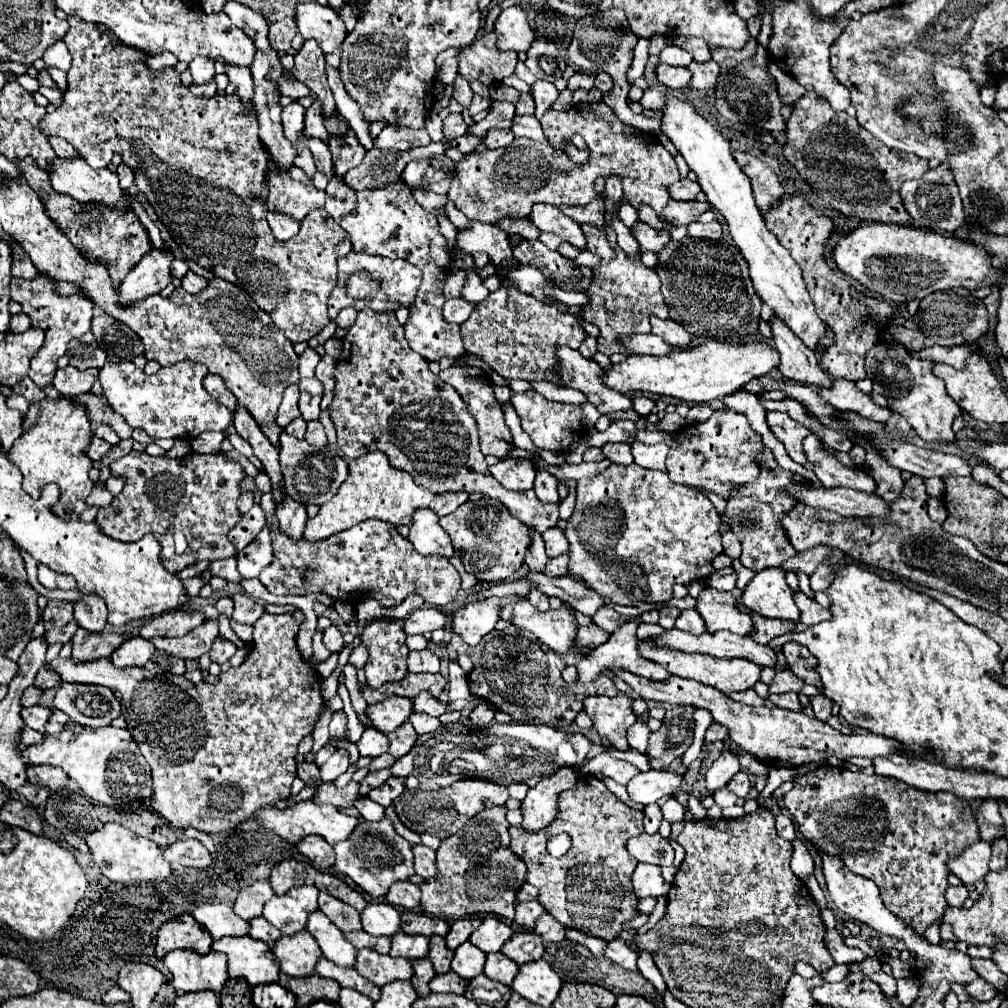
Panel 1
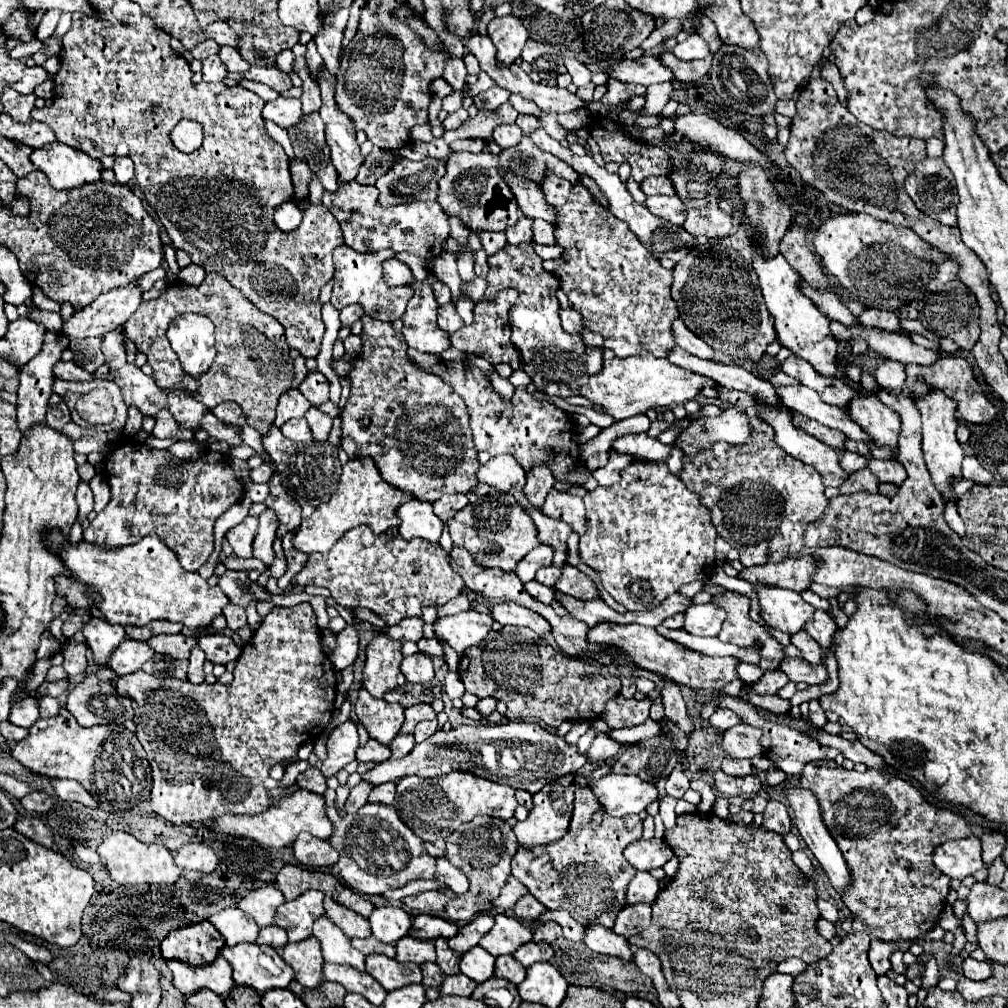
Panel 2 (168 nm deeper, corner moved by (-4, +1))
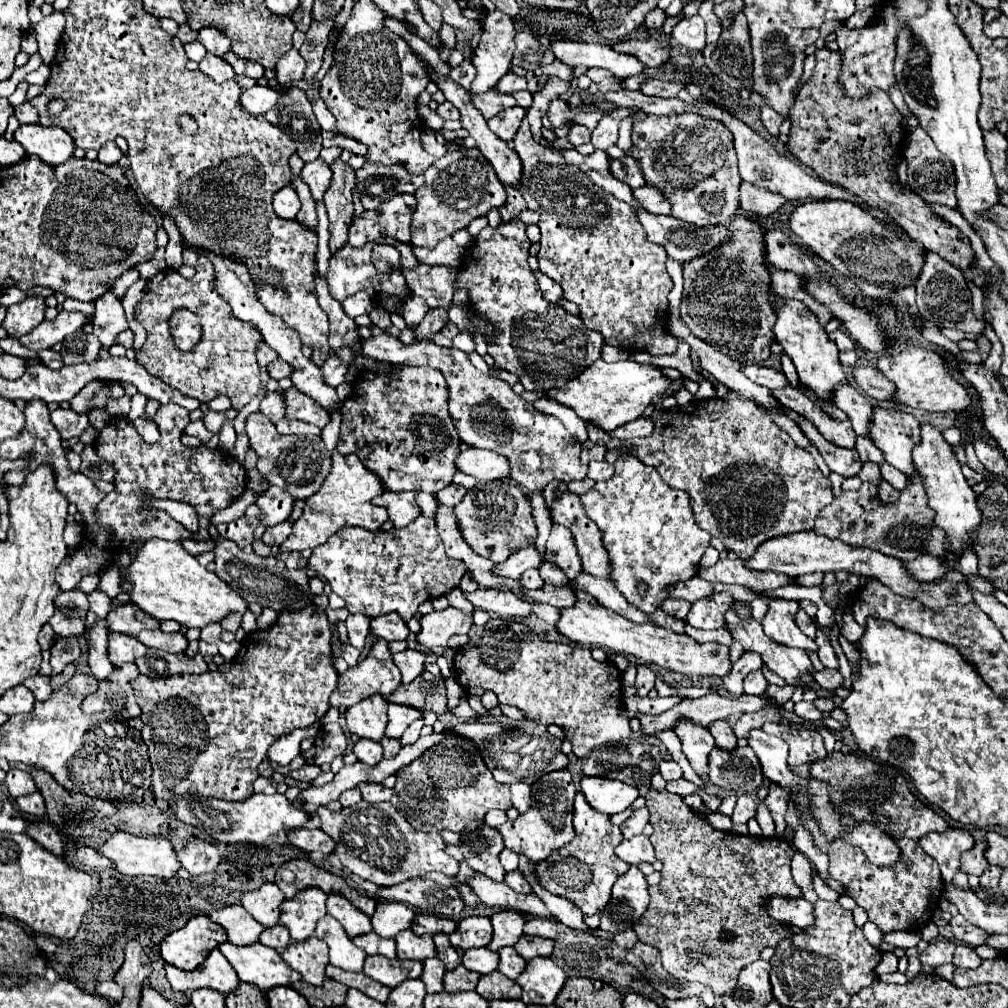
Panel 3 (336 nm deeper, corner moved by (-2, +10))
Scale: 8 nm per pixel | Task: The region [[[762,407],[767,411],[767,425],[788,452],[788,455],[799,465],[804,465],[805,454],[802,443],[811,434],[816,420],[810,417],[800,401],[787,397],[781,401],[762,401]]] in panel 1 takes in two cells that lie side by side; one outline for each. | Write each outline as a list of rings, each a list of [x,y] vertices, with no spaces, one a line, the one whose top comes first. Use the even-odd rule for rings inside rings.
[[[787,397],[781,401],[762,401],[762,399],[760,399],[760,402],[767,412],[784,412],[788,414],[790,418],[795,419],[795,421],[799,421],[810,430],[812,430],[812,427],[816,425],[816,420],[806,413],[807,410],[803,408],[800,401],[797,402],[796,400],[791,399],[791,397]]]
[[[769,411],[766,413],[766,420],[772,433],[784,444],[793,461],[804,465],[806,460],[802,443],[811,434],[811,430],[784,412]]]

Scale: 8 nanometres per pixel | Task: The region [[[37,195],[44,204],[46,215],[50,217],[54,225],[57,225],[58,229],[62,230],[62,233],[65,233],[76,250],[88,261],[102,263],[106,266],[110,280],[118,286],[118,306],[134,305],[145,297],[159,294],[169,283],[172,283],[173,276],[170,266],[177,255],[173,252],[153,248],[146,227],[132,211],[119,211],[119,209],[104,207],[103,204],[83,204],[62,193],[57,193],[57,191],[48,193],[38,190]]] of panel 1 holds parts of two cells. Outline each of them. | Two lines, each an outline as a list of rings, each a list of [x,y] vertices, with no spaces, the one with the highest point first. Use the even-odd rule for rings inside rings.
[[[38,190],[46,215],[65,233],[70,243],[90,262],[102,263],[108,269],[110,280],[117,286],[128,272],[138,265],[142,257],[153,249],[146,227],[132,211],[119,211],[104,207],[103,204],[83,204],[57,191]]]
[[[151,249],[118,286],[118,306],[134,305],[145,297],[159,294],[172,283],[170,266],[176,256],[173,252]]]

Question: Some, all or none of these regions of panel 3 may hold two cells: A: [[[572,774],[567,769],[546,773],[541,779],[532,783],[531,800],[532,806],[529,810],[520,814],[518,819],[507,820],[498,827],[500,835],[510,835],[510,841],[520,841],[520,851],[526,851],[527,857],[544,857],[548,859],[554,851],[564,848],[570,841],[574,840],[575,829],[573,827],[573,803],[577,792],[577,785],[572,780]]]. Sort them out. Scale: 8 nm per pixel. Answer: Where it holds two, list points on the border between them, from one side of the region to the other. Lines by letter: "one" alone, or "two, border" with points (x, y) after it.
A: one

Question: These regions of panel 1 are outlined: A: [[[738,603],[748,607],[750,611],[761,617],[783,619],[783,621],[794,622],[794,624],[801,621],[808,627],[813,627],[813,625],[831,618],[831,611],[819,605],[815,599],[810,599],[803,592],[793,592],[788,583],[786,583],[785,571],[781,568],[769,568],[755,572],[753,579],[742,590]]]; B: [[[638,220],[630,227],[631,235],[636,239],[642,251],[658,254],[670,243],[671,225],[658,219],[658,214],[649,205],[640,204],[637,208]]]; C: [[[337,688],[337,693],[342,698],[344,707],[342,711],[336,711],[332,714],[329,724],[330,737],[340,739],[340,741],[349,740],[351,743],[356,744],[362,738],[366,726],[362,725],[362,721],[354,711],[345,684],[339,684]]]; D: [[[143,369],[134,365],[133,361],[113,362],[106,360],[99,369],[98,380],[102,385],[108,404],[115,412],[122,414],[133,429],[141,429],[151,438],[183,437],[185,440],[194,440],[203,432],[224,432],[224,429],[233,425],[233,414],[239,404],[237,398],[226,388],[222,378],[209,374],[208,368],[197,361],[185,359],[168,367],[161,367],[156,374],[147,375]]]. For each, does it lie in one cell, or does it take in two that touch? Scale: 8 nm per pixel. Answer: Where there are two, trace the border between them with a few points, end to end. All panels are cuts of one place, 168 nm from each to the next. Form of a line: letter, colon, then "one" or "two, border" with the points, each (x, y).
A: two, border (794, 592), (793, 598), (800, 612), (799, 620)
B: two, border (639, 221), (641, 220), (651, 226), (668, 230)
C: two, border (343, 710), (346, 717), (345, 737), (347, 739)
D: two, border (208, 373), (203, 378), (203, 388), (232, 414)

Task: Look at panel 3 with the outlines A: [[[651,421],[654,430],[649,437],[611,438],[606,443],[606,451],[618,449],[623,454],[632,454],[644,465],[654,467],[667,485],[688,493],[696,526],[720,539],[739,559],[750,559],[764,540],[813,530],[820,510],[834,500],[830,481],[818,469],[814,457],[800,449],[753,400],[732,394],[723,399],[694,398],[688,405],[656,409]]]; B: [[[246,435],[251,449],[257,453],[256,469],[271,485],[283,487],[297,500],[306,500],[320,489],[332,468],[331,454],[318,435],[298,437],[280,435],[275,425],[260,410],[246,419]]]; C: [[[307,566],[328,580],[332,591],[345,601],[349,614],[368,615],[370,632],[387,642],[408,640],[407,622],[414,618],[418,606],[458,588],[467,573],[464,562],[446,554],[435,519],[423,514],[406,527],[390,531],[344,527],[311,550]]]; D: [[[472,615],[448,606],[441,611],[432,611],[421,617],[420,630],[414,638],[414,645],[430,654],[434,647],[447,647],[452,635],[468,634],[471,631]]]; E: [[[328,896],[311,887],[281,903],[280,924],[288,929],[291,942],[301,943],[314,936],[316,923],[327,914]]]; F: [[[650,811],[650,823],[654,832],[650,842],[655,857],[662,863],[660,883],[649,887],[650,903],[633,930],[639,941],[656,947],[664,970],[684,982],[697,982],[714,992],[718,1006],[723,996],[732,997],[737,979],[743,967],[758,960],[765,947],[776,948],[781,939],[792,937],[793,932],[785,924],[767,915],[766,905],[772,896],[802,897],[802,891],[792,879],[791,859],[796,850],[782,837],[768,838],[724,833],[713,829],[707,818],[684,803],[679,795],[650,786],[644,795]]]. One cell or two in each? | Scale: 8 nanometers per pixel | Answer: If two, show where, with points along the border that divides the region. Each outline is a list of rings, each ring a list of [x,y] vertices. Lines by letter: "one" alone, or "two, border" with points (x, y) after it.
A: one
B: one
C: two, border (371, 618), (394, 611), (406, 622)
D: one
E: one
F: one

